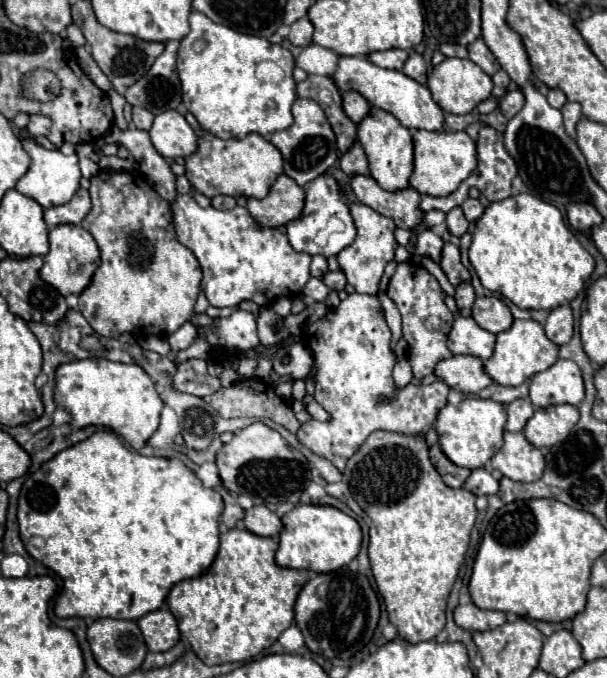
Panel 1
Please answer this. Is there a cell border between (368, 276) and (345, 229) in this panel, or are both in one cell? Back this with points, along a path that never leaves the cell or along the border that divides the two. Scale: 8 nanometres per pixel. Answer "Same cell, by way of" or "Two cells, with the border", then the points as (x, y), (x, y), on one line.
Two cells, with the border (337, 258), (346, 247), (352, 245), (356, 240), (357, 229), (350, 211), (350, 204)

